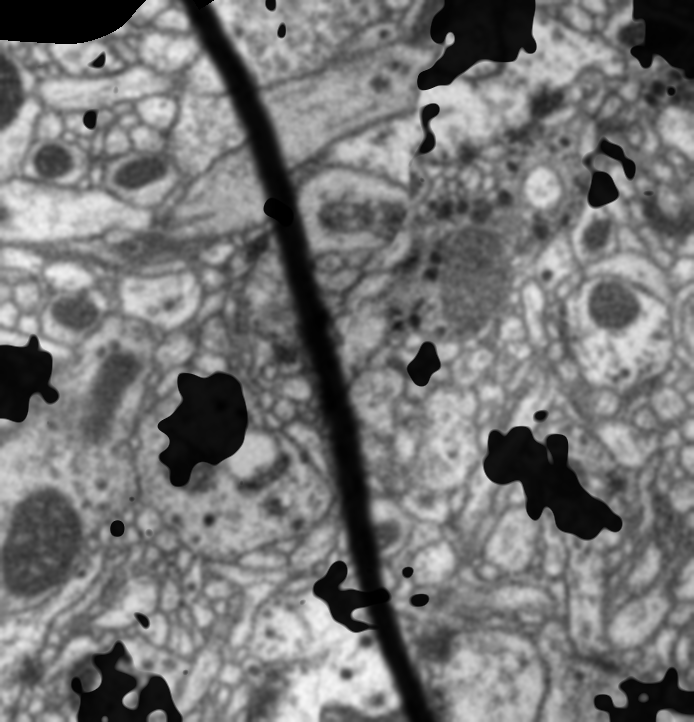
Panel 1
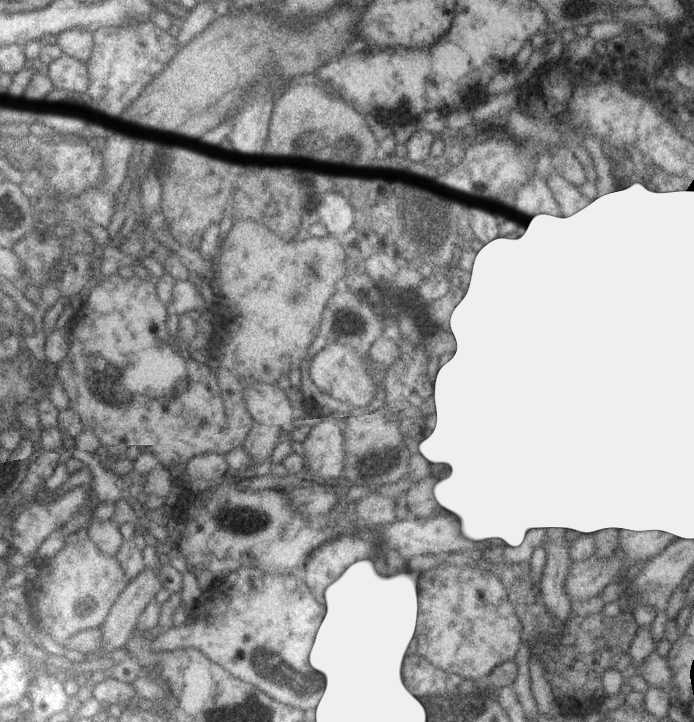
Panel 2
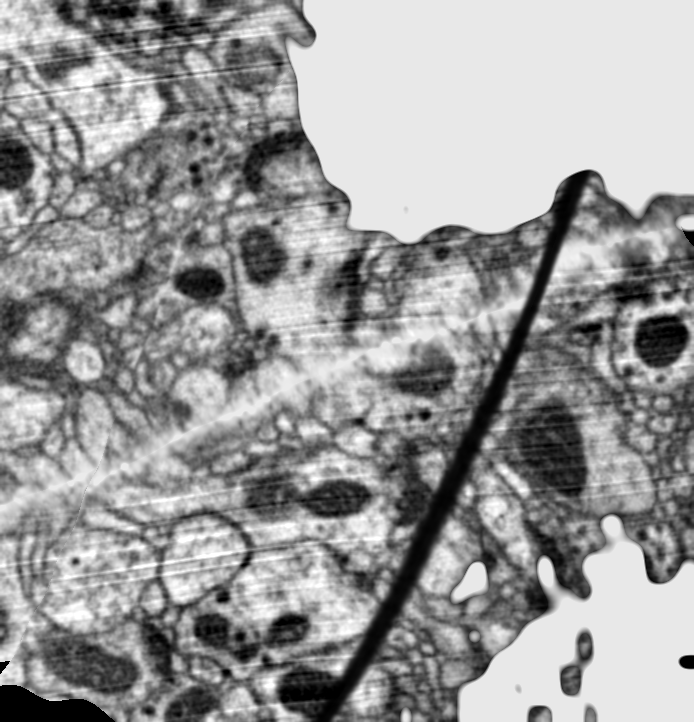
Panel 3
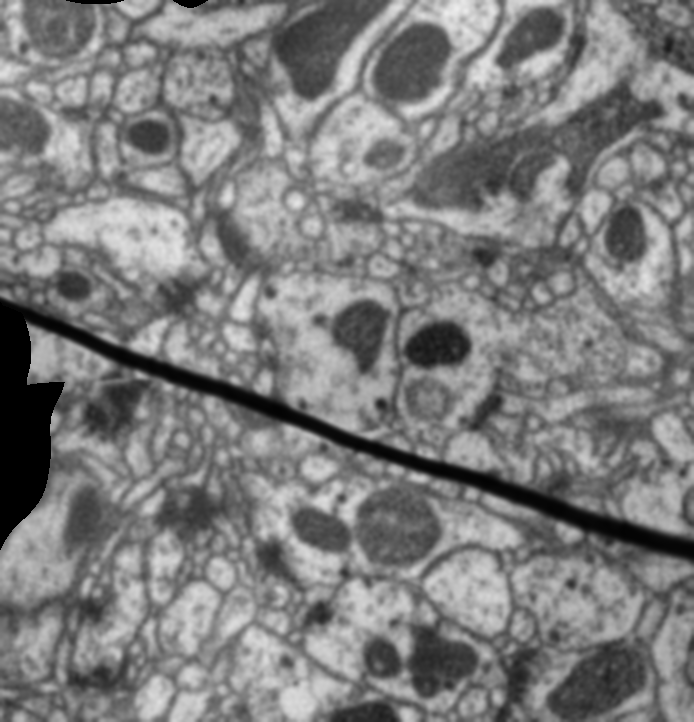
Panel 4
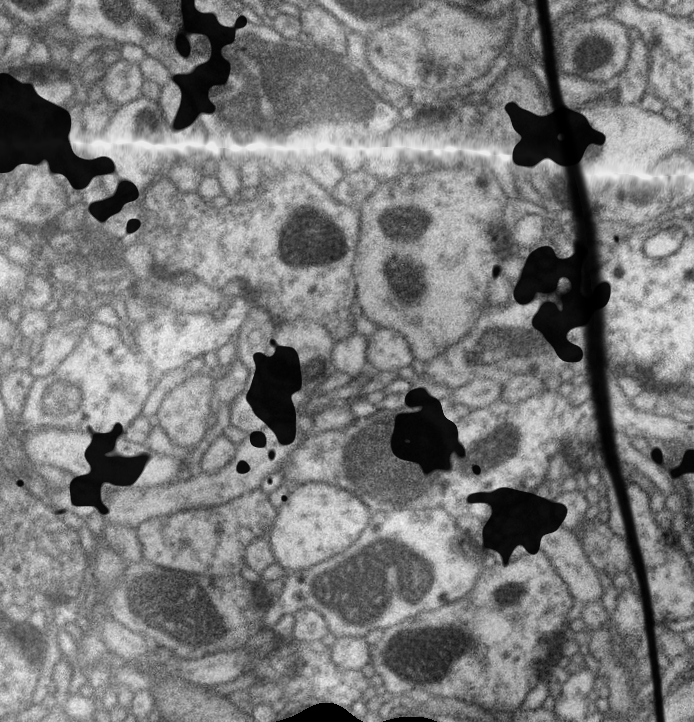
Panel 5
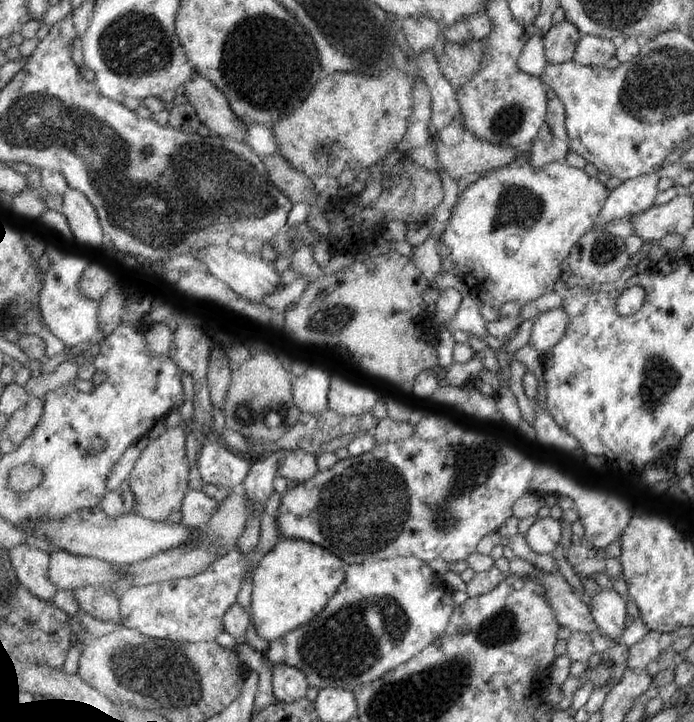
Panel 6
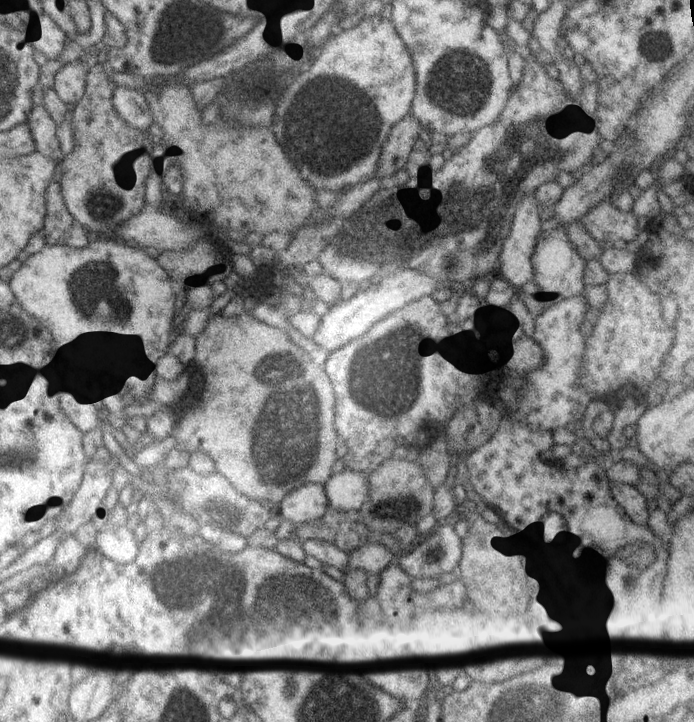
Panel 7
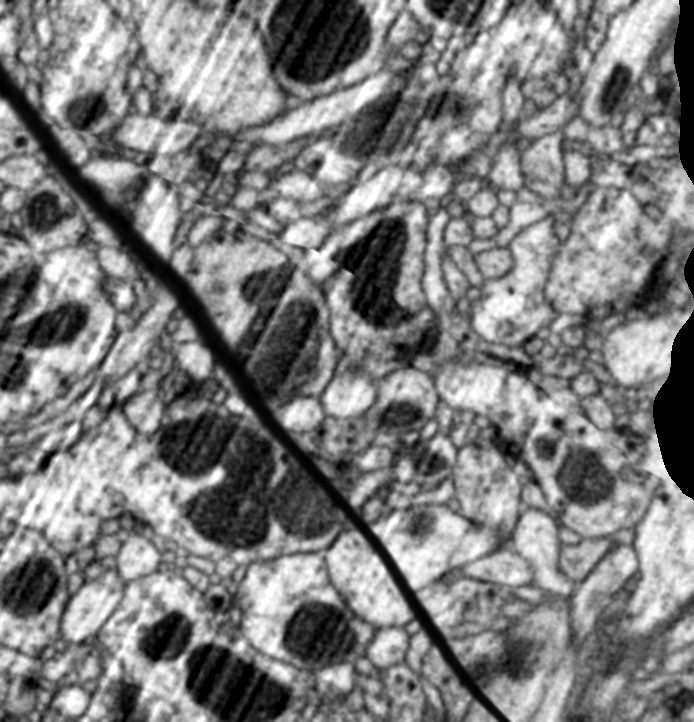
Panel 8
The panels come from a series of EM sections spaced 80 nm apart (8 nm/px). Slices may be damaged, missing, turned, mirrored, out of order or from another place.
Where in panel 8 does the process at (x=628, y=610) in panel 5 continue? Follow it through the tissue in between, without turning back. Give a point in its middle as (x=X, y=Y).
(x=93, y=604)

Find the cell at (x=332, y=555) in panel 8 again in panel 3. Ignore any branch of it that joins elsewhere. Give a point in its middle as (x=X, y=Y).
(x=203, y=551)

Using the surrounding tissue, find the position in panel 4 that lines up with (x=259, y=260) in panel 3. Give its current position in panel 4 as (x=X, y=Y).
(x=373, y=331)

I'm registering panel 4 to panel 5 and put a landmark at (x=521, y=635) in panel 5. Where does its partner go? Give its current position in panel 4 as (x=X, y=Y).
(x=262, y=707)

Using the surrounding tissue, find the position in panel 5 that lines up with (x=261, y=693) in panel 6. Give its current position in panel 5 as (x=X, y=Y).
(x=281, y=629)

